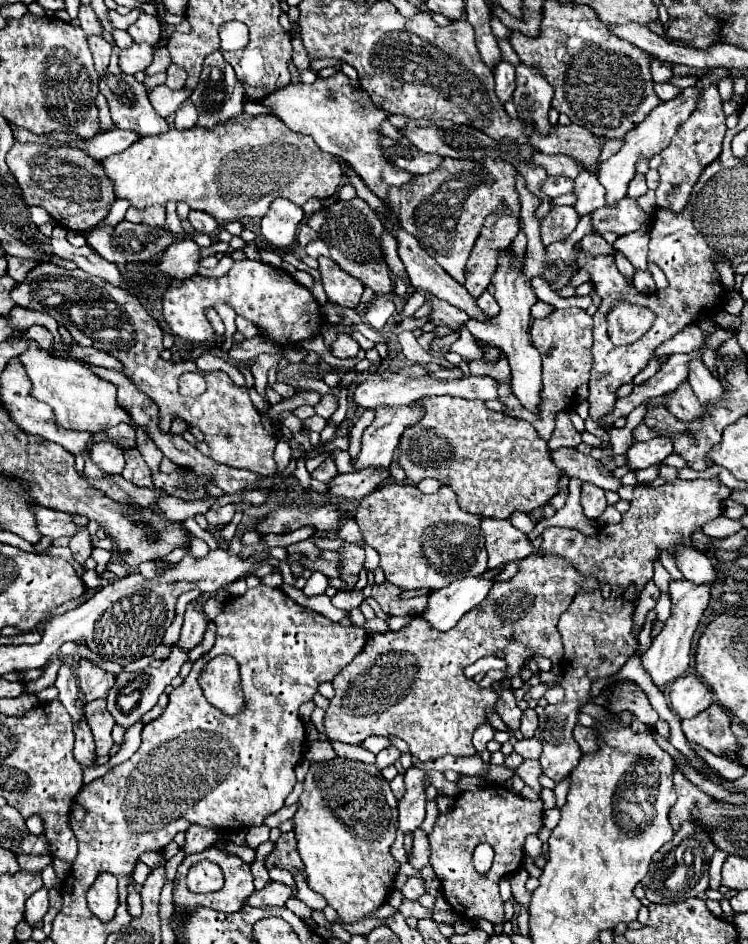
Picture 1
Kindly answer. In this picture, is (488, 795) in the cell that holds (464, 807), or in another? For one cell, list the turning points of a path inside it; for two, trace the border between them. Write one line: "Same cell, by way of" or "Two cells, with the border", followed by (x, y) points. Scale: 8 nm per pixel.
Same cell, by way of (476, 798)

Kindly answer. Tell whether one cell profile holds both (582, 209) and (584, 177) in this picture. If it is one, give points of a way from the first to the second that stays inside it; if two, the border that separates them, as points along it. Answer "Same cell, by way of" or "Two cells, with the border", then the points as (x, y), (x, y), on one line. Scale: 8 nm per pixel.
Same cell, by way of (590, 189)

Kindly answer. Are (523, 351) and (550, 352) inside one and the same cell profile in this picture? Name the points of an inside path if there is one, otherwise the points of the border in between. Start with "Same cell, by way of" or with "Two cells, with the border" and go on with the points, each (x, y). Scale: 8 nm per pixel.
Two cells, with the border (539, 407), (540, 391), (542, 386), (542, 358), (539, 354), (539, 351), (532, 345), (530, 339), (529, 329), (530, 323), (532, 323), (532, 319)

